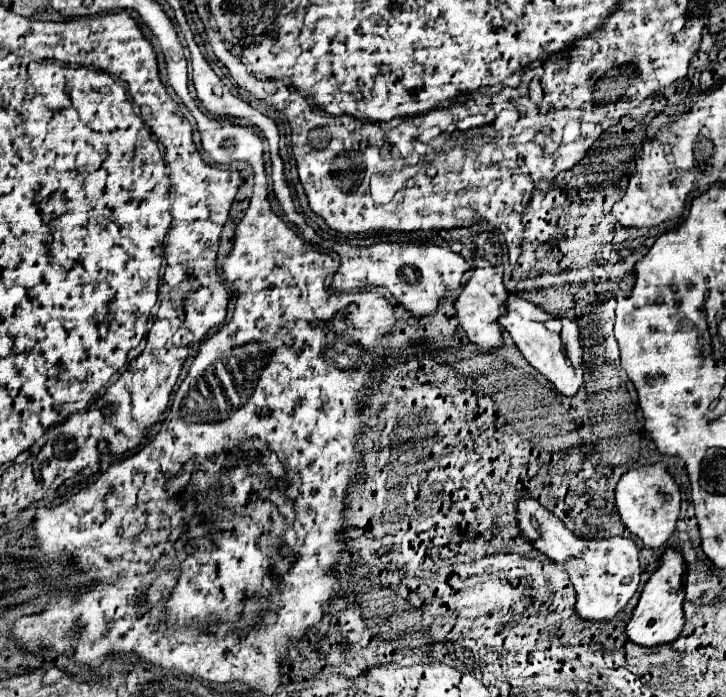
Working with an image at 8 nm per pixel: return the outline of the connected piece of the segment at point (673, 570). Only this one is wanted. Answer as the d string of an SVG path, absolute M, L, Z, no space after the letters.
M668 547L662 557L660 563L656 567L656 571L652 573L652 577L646 581L640 601L632 613L632 619L626 625L626 637L638 645L664 645L664 643L672 643L682 627L684 627L684 611L682 611L682 603L684 603L684 575L686 575L686 563L684 557L678 549Z

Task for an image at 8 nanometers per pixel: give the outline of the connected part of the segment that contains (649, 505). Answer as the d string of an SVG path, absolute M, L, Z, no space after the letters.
M664 463L630 469L616 485L616 505L622 523L642 539L644 547L658 549L674 533L680 513L680 489Z

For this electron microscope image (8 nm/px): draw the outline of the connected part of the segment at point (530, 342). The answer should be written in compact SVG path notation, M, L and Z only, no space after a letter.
M510 293L506 301L506 315L498 319L498 323L510 333L518 349L522 351L524 359L538 369L562 395L572 397L584 383L584 367L582 367L582 341L580 341L580 327L570 319L556 319L556 331L546 329L546 321L552 319L546 311L520 299L518 295Z

